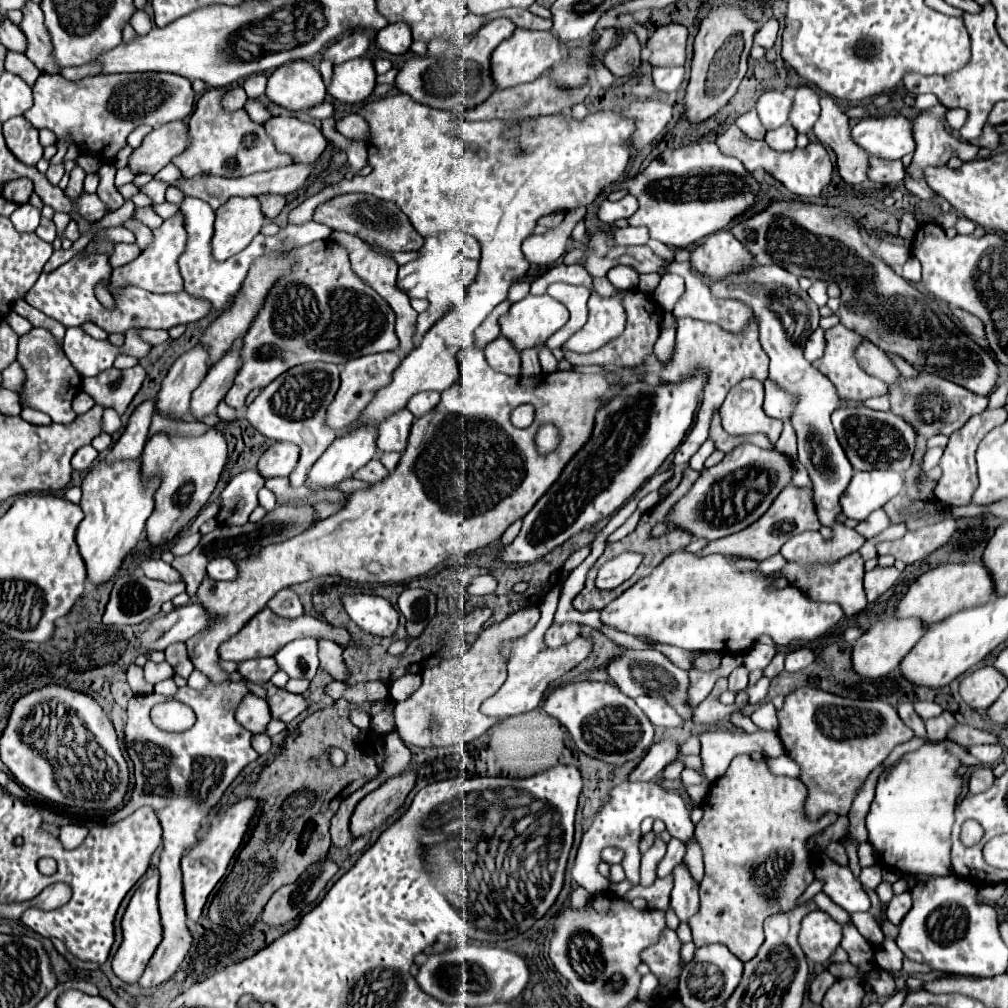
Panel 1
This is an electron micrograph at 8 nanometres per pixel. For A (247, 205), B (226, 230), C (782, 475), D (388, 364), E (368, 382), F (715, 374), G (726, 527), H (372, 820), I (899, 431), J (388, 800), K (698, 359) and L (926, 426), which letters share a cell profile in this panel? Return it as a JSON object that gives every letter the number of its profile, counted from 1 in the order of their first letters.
{"A":1,"B":1,"C":2,"D":3,"E":3,"F":4,"G":2,"H":5,"I":6,"J":5,"K":4,"L":7}

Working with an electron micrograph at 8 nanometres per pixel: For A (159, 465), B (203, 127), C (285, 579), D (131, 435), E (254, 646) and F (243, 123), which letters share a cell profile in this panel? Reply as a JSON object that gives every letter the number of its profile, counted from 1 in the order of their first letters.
{"A":1,"B":2,"C":3,"D":4,"E":5,"F":2}

